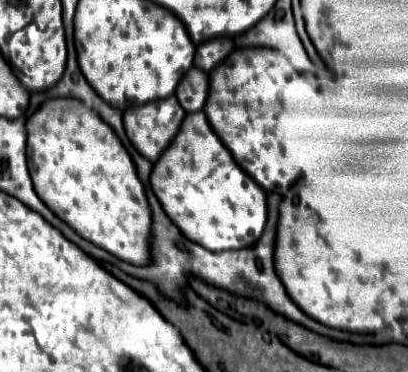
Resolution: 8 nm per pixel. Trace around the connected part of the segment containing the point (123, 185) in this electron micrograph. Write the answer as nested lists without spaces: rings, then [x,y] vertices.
[[[50,98],[26,120],[26,132],[28,166],[40,200],[82,238],[104,248],[116,258],[142,266],[150,262],[150,246],[146,246],[146,238],[150,236],[150,206],[146,202],[142,182],[138,182],[134,162],[114,130],[84,102],[76,98]]]

